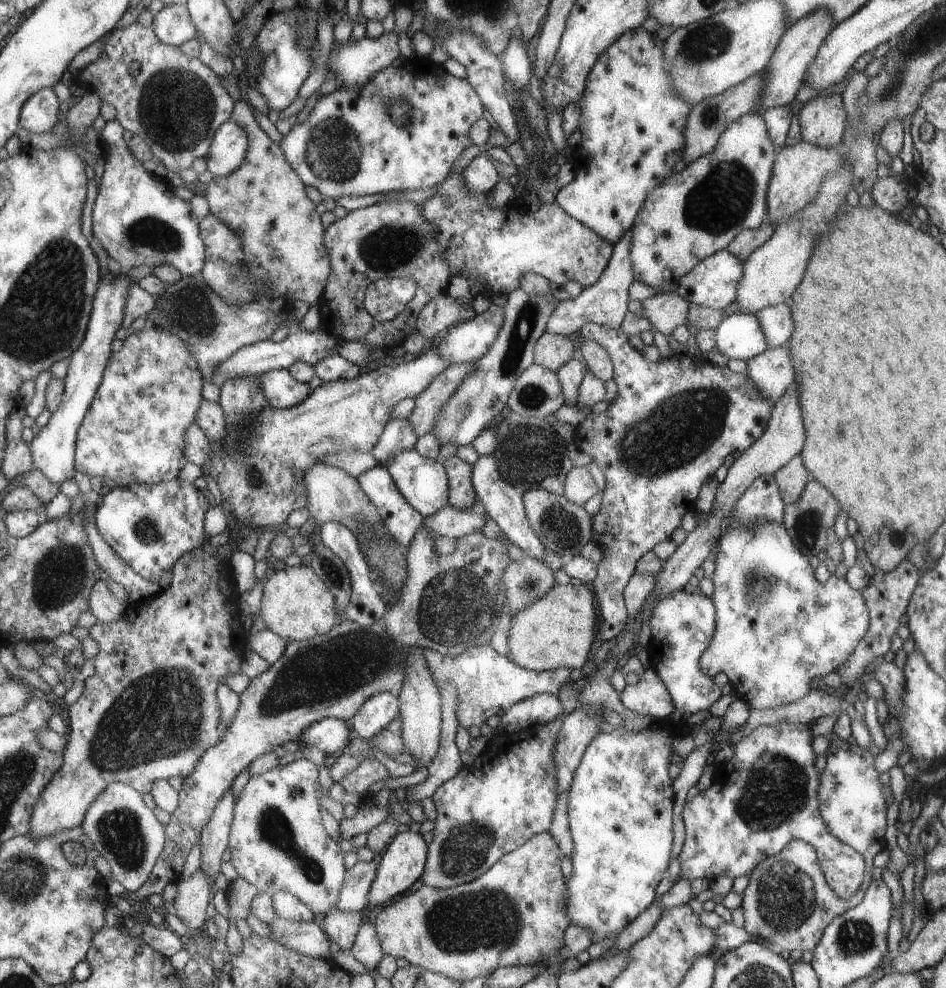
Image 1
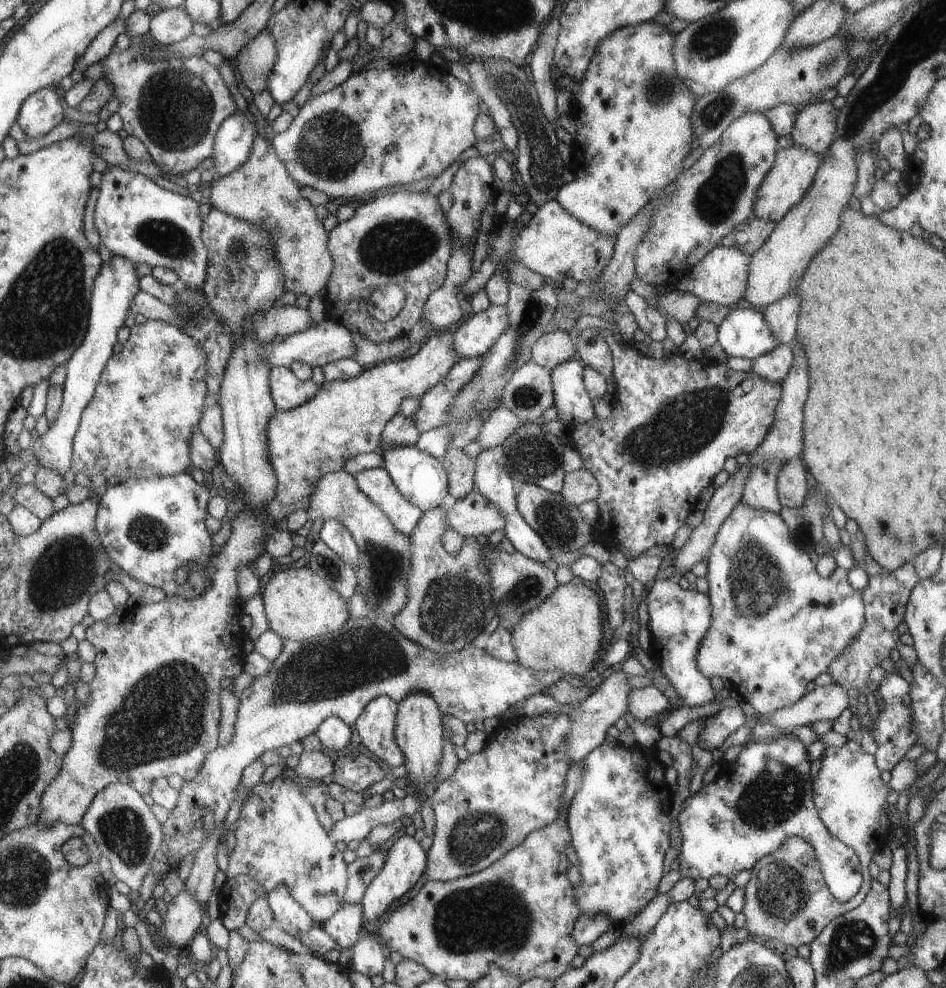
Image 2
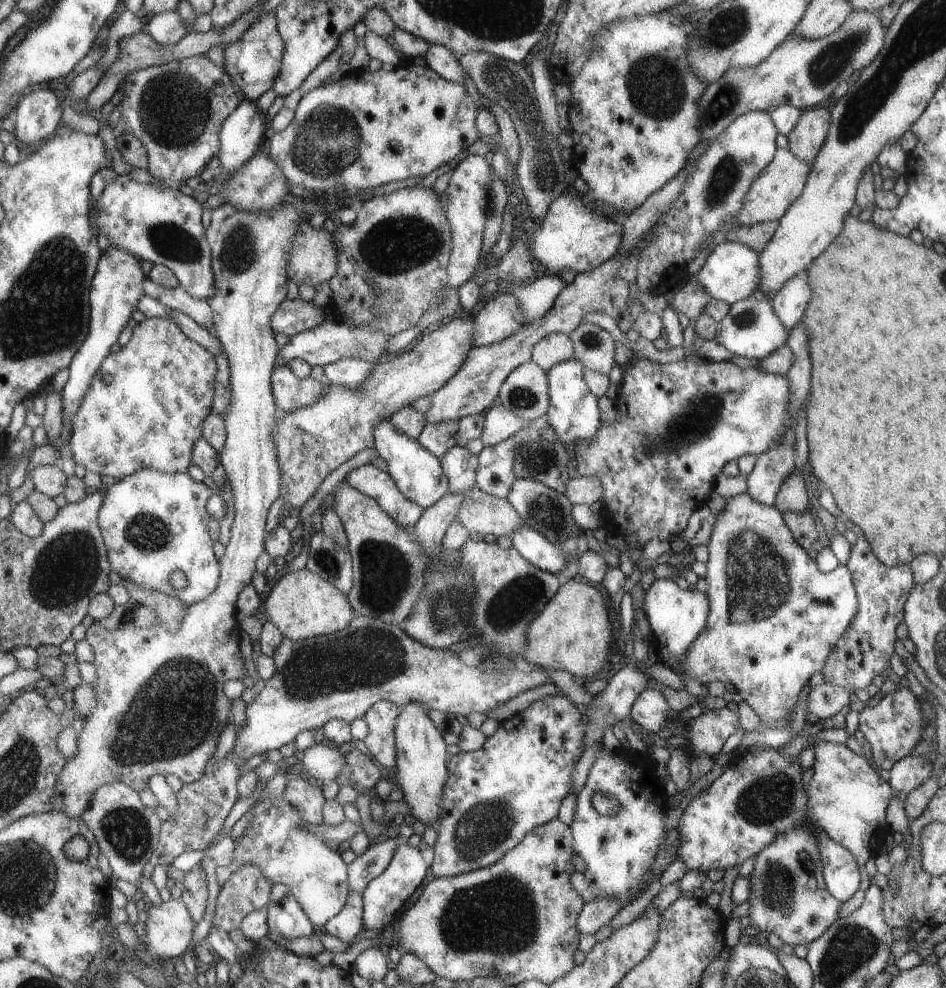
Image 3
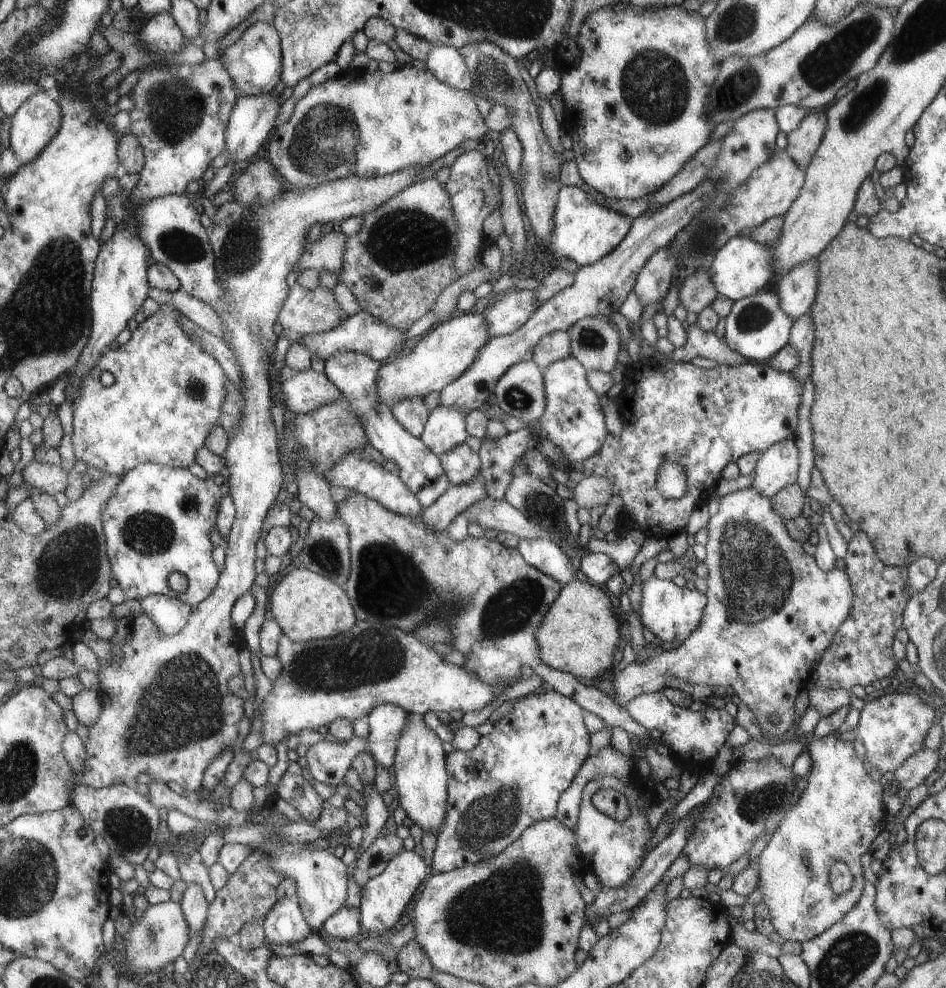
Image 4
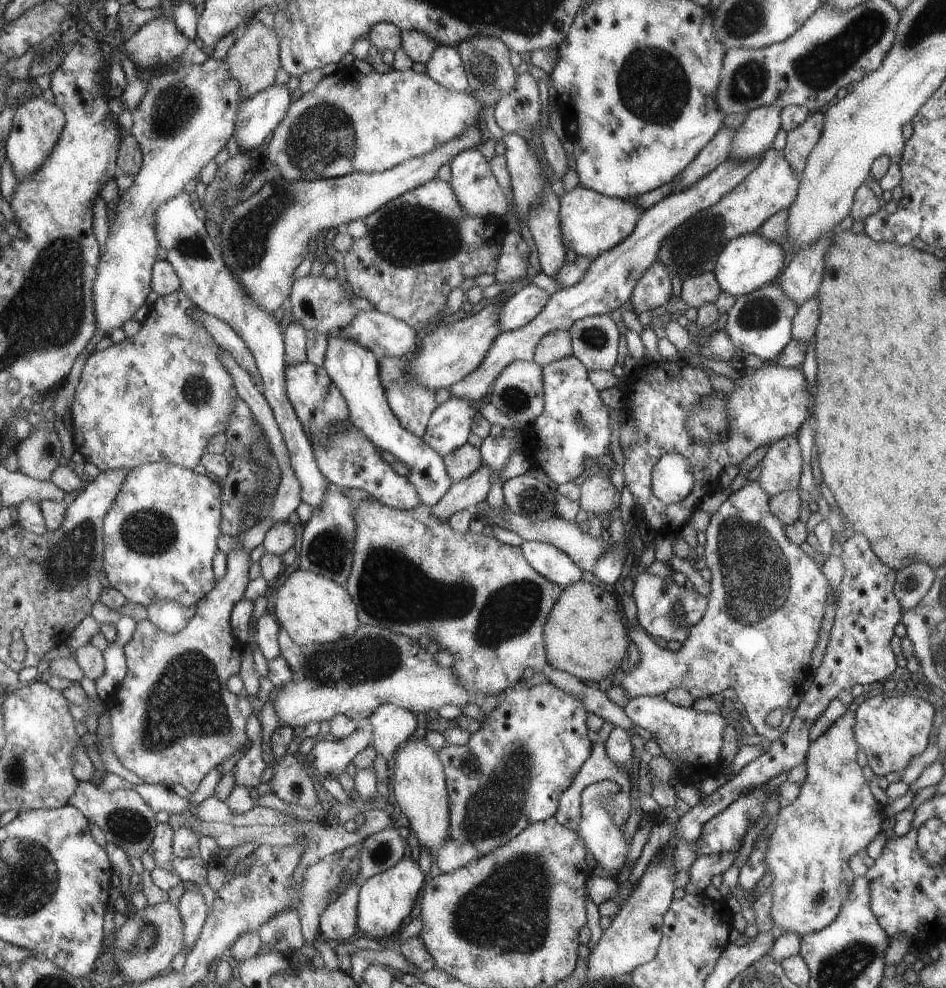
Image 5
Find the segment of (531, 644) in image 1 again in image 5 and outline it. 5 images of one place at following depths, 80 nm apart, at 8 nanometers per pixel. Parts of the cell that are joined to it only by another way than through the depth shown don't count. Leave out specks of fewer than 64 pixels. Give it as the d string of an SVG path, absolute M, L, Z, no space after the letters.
M581 581L568 584L556 600L543 626L542 642L553 669L573 675L576 679L597 687L623 660L629 638L623 628L623 614L615 598L602 587Z

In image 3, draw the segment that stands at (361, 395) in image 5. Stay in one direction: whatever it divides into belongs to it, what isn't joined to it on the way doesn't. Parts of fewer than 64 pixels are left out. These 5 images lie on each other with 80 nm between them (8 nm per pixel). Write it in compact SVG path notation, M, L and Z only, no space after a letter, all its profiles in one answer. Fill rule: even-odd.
M343 357L325 365L325 378L331 384L359 387L373 374L377 365L361 357ZM389 419L382 420L376 428L375 448L388 466L406 497L417 501L424 509L432 507L450 492L450 480L445 474L442 459L433 454L416 438L402 433Z

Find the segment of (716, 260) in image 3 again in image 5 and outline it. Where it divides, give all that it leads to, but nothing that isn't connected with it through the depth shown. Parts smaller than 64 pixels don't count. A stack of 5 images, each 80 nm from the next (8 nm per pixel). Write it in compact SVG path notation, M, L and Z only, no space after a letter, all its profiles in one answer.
M753 231L728 240L727 246L720 252L716 266L712 271L719 281L720 290L738 297L774 282L779 270L783 269L787 261L788 258L781 245L757 231Z

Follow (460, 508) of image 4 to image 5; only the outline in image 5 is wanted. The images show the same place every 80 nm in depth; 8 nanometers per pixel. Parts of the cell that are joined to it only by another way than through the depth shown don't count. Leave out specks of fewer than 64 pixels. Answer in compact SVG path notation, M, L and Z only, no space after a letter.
M482 462L468 477L453 483L449 492L432 506L432 514L449 521L457 511L462 511L467 506L474 508L479 501L486 500L492 478L493 471Z

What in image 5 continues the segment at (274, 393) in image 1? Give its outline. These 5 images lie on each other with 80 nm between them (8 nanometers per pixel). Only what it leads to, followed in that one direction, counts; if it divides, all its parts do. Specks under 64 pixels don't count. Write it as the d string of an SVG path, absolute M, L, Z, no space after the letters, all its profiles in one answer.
M311 363L289 365L286 381L289 398L307 436L314 441L318 465L329 482L341 488L360 488L376 501L401 510L411 510L422 502L420 492L409 477L397 474L393 466L383 460L380 448L353 424L348 400L324 366Z

